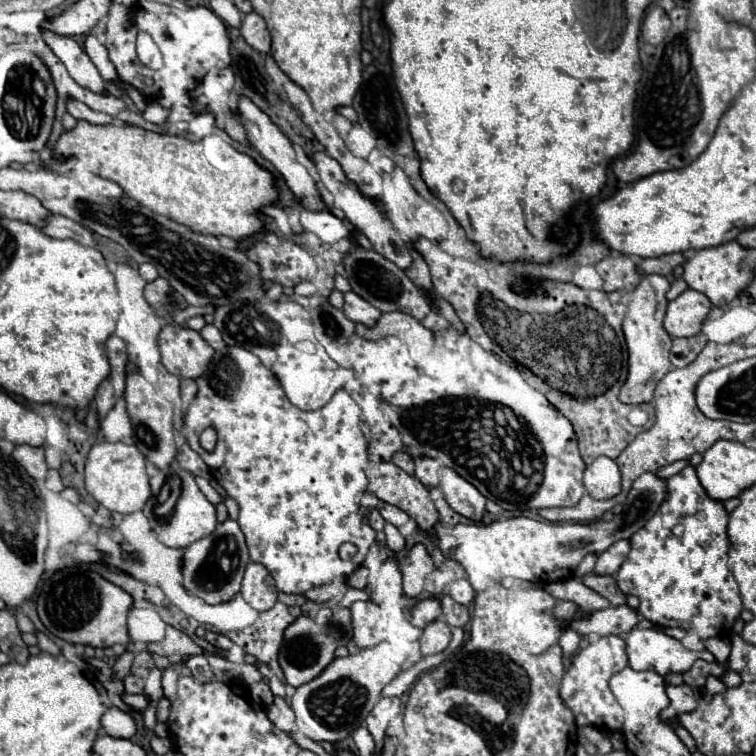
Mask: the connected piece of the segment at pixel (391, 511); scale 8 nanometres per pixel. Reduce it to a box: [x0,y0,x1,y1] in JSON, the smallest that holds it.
[378,503,410,527]

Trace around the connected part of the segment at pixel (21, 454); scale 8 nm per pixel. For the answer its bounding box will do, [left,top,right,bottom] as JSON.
[12,445,48,479]

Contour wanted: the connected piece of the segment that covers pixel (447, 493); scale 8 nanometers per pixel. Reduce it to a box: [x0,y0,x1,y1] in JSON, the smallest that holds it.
[440,467,486,521]

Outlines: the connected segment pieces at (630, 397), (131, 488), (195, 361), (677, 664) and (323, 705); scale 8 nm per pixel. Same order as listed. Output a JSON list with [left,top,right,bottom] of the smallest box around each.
[[620,275,672,403],[86,441,152,515],[158,325,214,379],[626,627,700,675],[290,643,406,743]]

